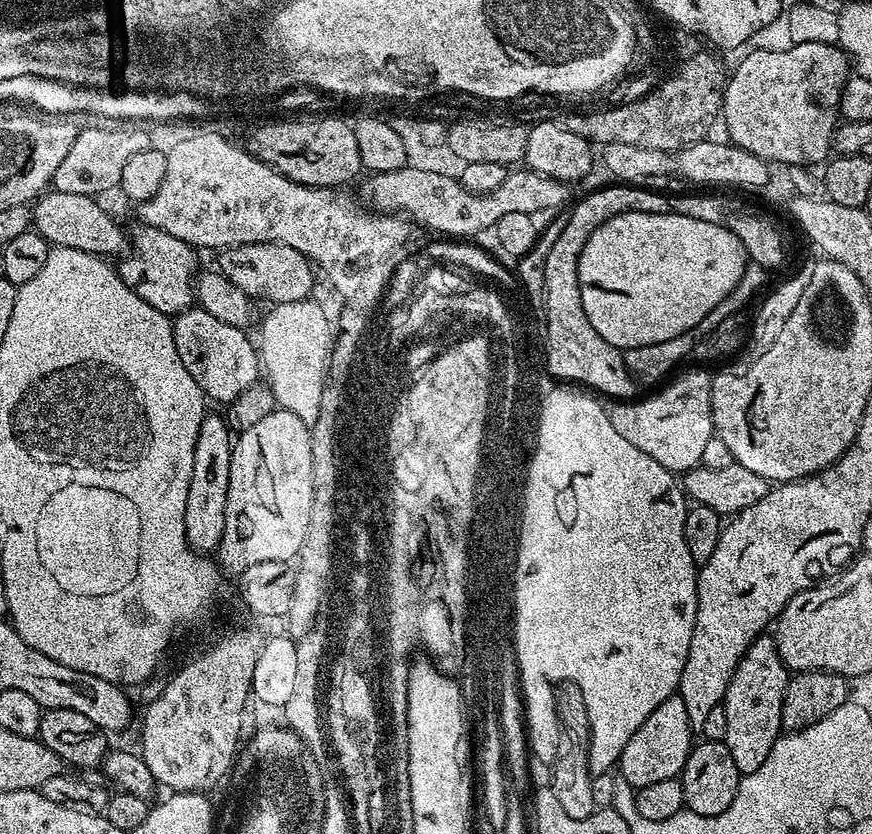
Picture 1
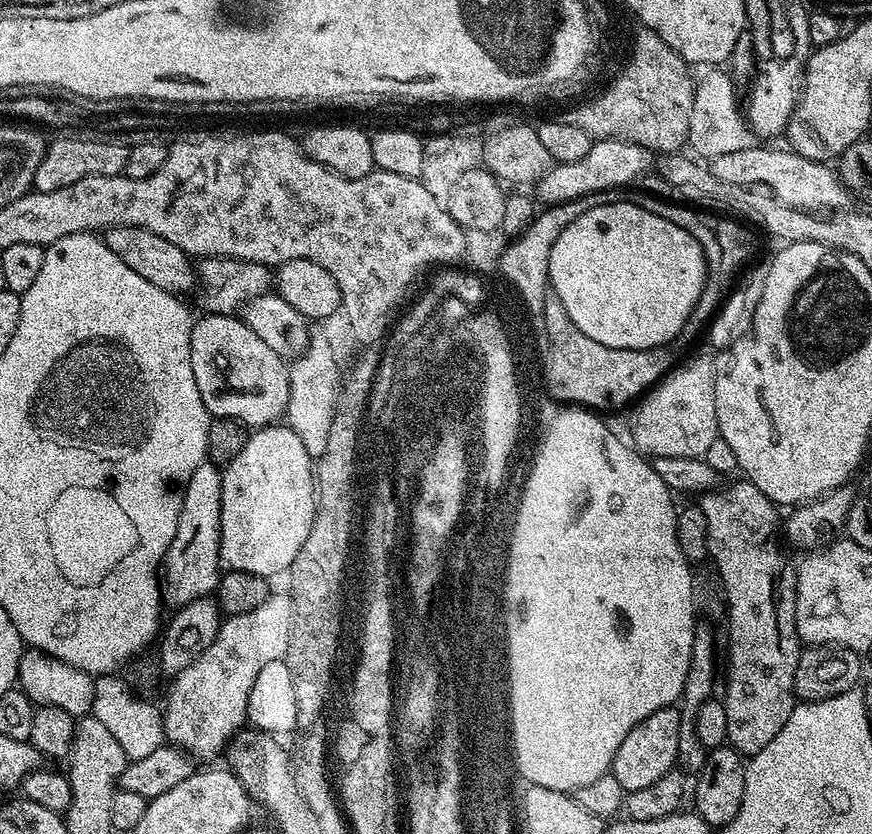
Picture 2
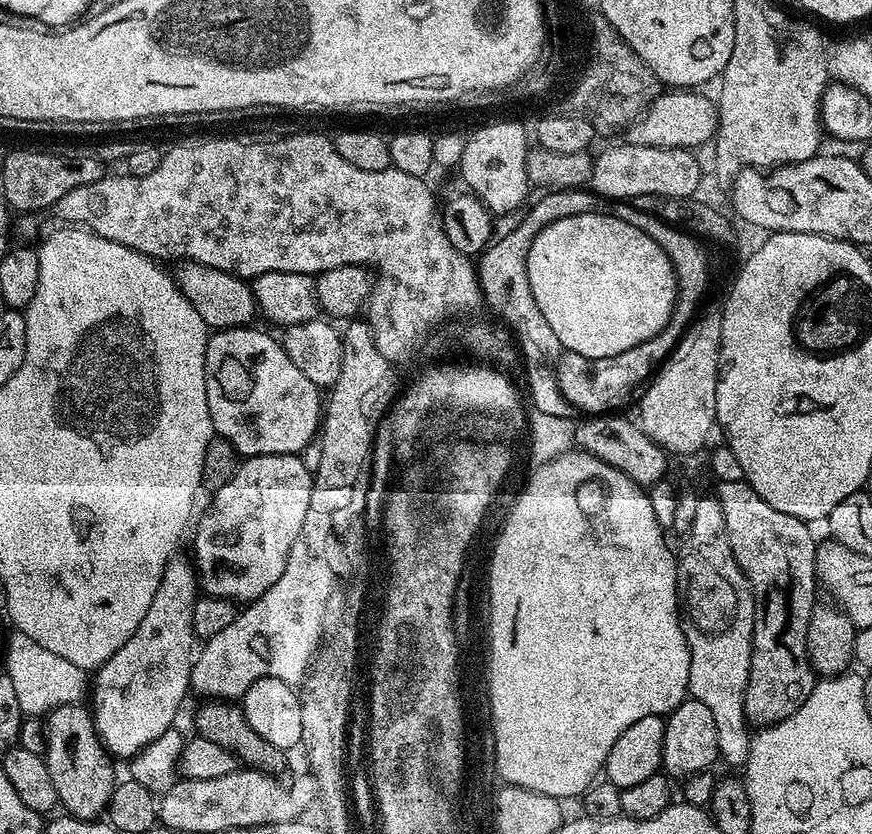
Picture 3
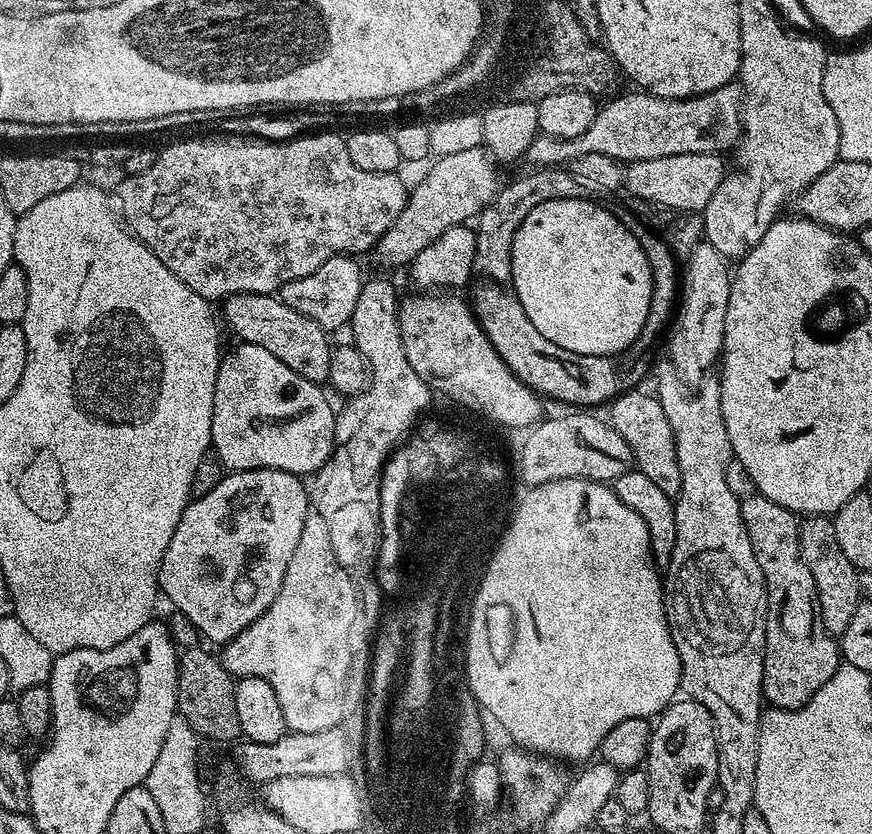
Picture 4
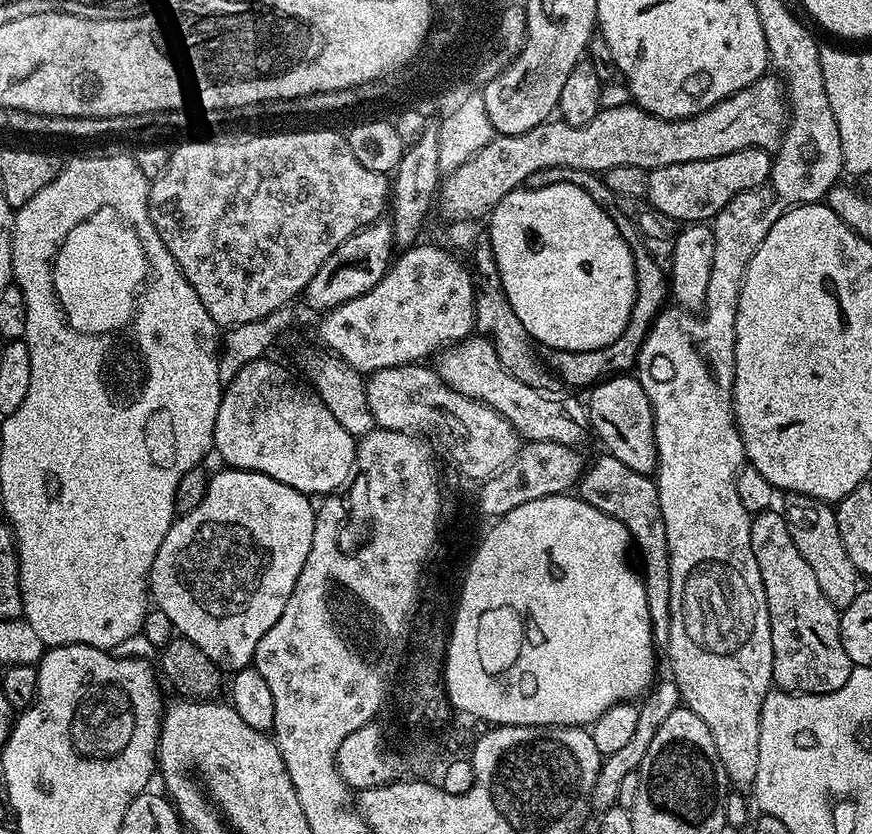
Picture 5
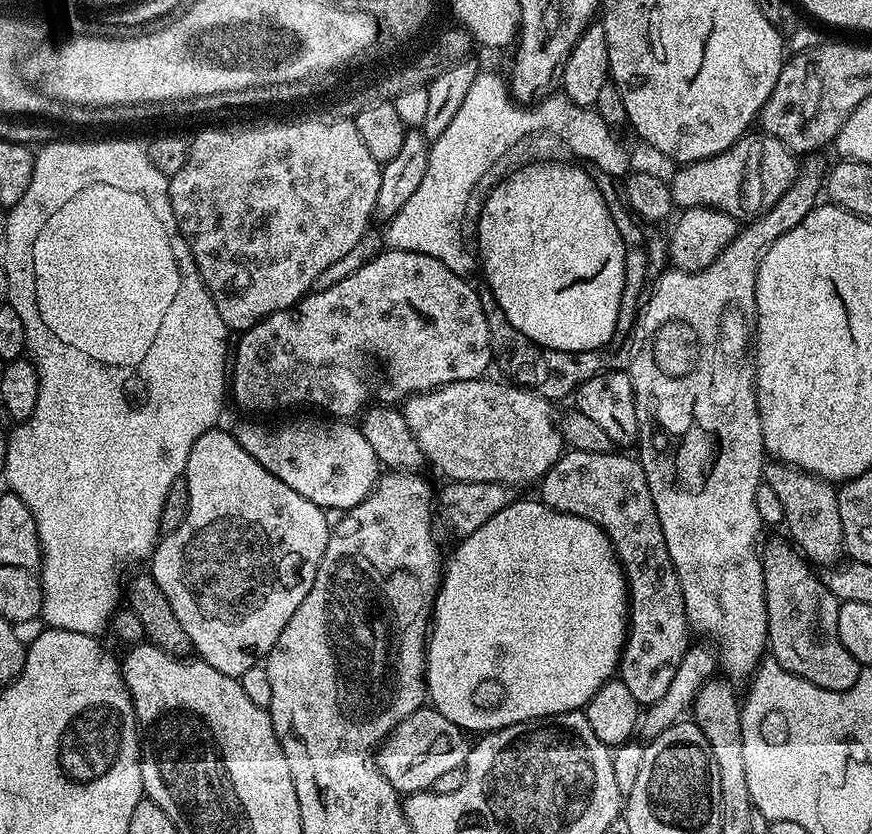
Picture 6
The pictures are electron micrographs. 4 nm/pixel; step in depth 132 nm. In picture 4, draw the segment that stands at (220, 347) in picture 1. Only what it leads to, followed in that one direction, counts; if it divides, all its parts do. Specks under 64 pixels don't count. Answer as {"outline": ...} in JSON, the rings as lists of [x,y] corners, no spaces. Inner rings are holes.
{"outline":[[[243,342],[237,343],[235,346],[237,348],[233,352],[225,351],[221,355],[220,365],[218,366],[218,378],[214,386],[211,451],[224,464],[225,469],[234,472],[249,472],[255,468],[277,468],[301,478],[307,477],[307,472],[309,474],[319,472],[323,464],[331,458],[332,450],[336,446],[335,420],[337,413],[334,411],[334,407],[332,408],[331,402],[328,401],[327,394],[323,392],[325,389],[313,382],[313,380],[302,378],[302,374],[294,374],[294,370],[290,370],[290,366],[286,366],[286,362],[278,362],[278,358],[274,358],[274,354],[270,354],[270,350],[262,350],[262,346],[254,346]]]}

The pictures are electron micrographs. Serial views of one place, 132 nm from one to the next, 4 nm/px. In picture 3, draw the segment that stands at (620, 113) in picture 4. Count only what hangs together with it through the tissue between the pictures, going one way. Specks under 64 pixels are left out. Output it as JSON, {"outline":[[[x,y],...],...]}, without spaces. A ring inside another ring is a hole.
{"outline":[[[664,90],[648,105],[648,109],[641,114],[626,129],[627,143],[638,146],[658,146],[659,148],[691,148],[699,149],[699,144],[704,144],[713,139],[718,127],[718,104],[715,99],[703,96],[700,90]]]}

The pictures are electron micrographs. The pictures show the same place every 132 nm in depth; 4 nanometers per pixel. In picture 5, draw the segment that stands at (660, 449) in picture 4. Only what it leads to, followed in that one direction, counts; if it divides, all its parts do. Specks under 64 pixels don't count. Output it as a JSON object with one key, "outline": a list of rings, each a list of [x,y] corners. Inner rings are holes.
{"outline":[[[632,374],[609,376],[602,379],[587,393],[586,407],[591,431],[604,443],[603,451],[638,470],[638,474],[652,476],[656,471],[656,439],[654,414],[646,390]],[[589,395],[589,396],[588,396]]]}

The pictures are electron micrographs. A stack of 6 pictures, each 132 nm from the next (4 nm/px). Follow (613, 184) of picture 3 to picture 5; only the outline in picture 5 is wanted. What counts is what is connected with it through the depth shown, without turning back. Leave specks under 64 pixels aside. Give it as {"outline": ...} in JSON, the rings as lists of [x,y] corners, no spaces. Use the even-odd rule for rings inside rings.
{"outline":[[[747,148],[734,154],[722,154],[722,158],[706,158],[698,162],[682,162],[674,166],[653,168],[648,172],[647,203],[653,209],[668,215],[677,222],[708,222],[743,192],[756,192],[759,184],[767,185],[772,174],[773,157],[762,148]]]}

